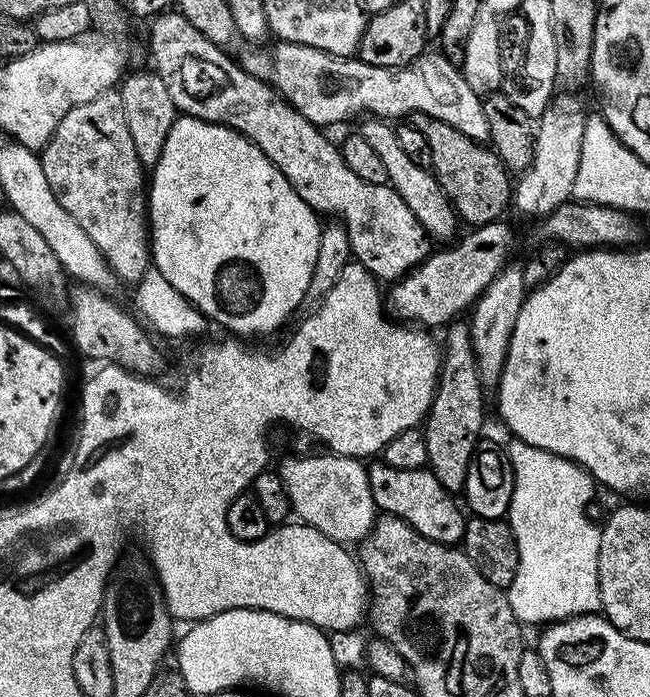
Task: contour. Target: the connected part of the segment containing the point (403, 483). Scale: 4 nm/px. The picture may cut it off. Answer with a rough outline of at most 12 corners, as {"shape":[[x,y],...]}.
{"shape":[[367,465],[383,515],[456,546],[465,509],[428,468]]}

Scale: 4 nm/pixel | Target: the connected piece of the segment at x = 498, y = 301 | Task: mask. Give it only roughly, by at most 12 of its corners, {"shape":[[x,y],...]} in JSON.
{"shape":[[512,262],[470,309],[485,389],[506,366],[524,305],[524,269]]}

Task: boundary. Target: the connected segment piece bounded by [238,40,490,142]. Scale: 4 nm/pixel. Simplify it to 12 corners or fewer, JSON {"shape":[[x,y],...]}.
{"shape":[[289,40],[241,67],[314,125],[421,112],[489,139],[483,99],[439,50],[370,66]]}

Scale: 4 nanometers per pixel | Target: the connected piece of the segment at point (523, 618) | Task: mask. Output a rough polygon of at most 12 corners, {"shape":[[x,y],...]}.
{"shape":[[507,441],[521,625],[601,611],[594,481]]}

